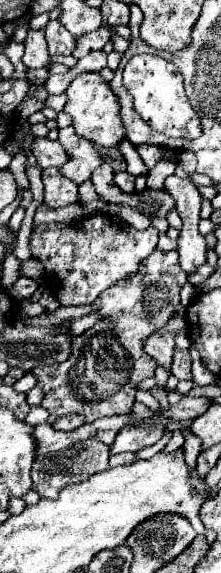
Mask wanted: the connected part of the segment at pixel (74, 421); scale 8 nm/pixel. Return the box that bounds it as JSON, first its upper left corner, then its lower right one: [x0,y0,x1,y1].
[52,414,86,432]

